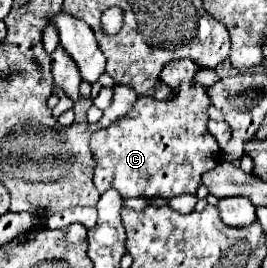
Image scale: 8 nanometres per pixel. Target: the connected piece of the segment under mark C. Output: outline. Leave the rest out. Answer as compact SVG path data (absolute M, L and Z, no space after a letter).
M186 59L172 61L170 65L166 65L166 69L162 69L160 77L162 81L166 81L166 85L178 89L178 95L174 101L138 97L130 113L126 113L124 117L114 121L114 125L96 131L90 137L90 149L96 161L94 185L98 193L116 189L122 197L146 197L146 199L150 197L172 199L182 193L196 193L196 189L200 187L202 173L214 169L220 163L220 147L206 129L206 121L208 121L206 109L210 107L210 101L206 101L206 89L192 83L192 77L196 71L198 67L192 65L192 61L186 61Z

